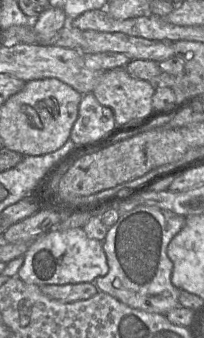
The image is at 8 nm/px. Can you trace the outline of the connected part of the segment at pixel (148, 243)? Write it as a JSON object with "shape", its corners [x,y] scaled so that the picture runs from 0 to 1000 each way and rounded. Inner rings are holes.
{"shape":[[[672,609],[623,630],[588,630],[578,654],[534,675],[505,710],[505,737],[534,787],[529,811],[480,820],[461,840],[485,861],[515,864],[642,911],[814,932],[868,911],[882,861],[838,831],[848,778],[824,760],[819,734],[838,710],[907,666],[912,642],[750,609]]]}

